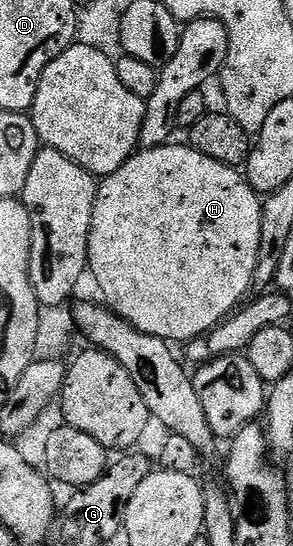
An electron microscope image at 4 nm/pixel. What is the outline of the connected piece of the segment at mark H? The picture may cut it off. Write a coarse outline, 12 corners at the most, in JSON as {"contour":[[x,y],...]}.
{"contour":[[187,143],[99,182],[103,304],[169,343],[249,296],[261,194]]}

